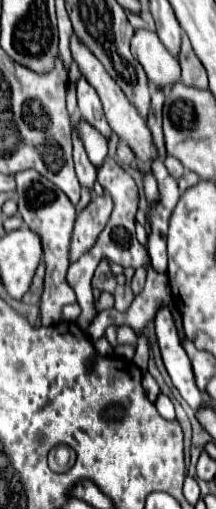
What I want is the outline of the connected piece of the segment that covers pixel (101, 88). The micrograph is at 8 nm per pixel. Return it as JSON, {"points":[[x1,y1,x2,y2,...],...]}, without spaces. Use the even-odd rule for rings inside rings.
{"points":[[72,33,70,37,70,53,72,53,72,59,76,61,82,77,86,77,86,81,96,89,96,93,100,95,100,101,104,105,104,113,106,113,106,119,112,127,114,133,118,133,118,137,122,141,126,141,132,151,136,153,136,159,140,161,152,161,156,157,156,147,152,143,152,135,150,135,150,129,146,125,146,121,140,117,140,113,132,107,132,103,126,99,126,95,122,95,122,89,114,83,114,79,106,73,106,69,102,67,102,63,88,51,88,47,84,47,84,43,78,39,76,33]]}

